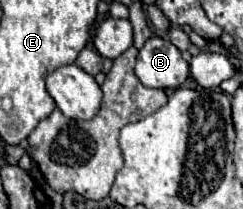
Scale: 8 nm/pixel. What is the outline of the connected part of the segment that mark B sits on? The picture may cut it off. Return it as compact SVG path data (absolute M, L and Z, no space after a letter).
M155 35L139 51L135 75L145 87L175 89L189 77L189 63L171 41Z

